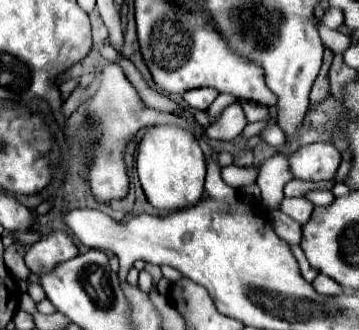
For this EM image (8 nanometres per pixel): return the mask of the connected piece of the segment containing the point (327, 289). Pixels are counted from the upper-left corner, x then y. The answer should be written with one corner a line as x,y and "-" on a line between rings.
317,275
315,281
313,281
313,287
321,295
341,295
343,293
343,287
337,285
337,281
333,281
331,277
325,277
325,275

